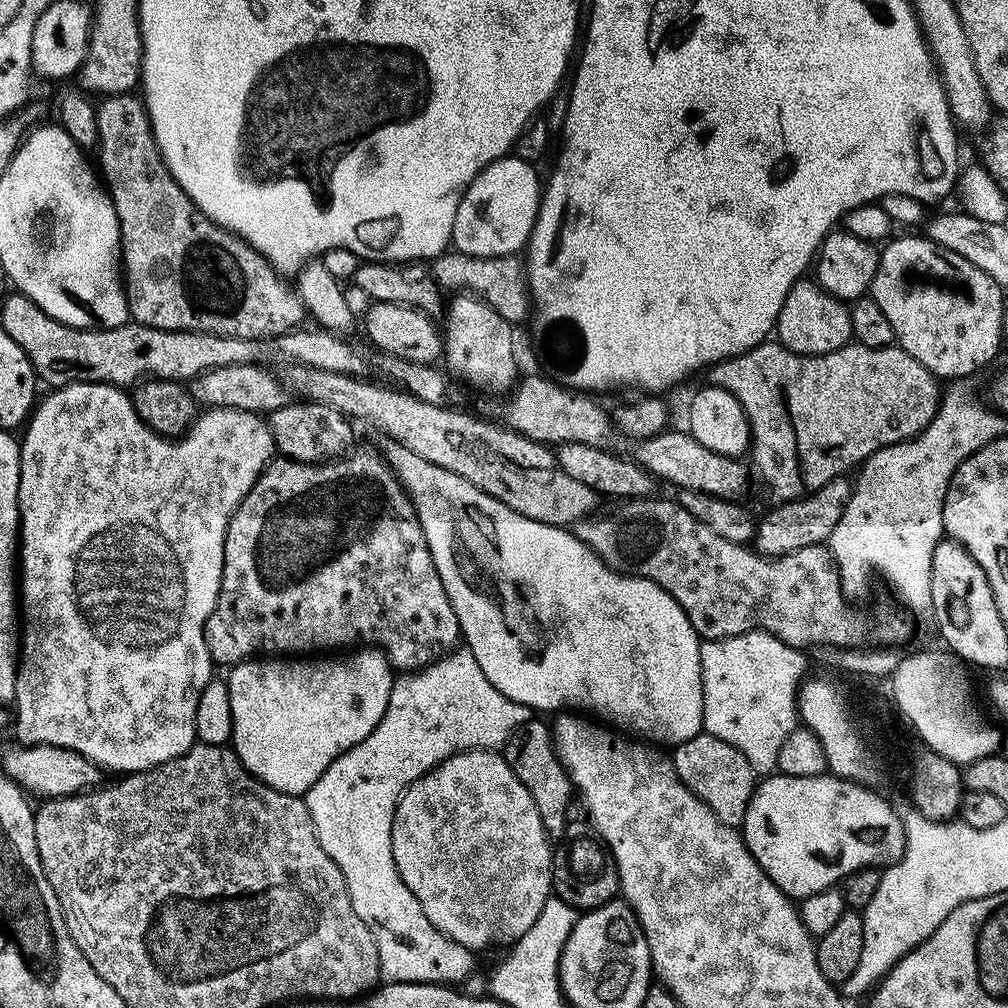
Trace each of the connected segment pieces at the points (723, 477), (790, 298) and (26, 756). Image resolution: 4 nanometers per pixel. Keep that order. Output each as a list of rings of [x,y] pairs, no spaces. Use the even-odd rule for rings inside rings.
[[[665,430],[657,436],[651,436],[649,440],[641,440],[635,445],[636,453],[634,459],[641,468],[645,468],[647,472],[651,472],[657,481],[665,480],[668,484],[673,484],[676,490],[685,492],[701,492],[702,494],[710,494],[717,496],[723,500],[735,501],[738,496],[744,492],[744,472],[740,469],[741,461],[731,456],[723,456],[714,450],[710,450],[706,446],[702,446],[702,442],[695,440],[691,432],[681,430],[681,432],[672,432],[673,430]]]
[[[801,278],[793,284],[790,294],[786,294],[786,302],[782,302],[782,310],[776,319],[774,336],[789,352],[797,352],[800,356],[825,356],[838,350],[843,344],[853,339],[850,308],[843,300],[828,295],[820,285],[808,278]]]
[[[33,744],[31,746],[19,746],[12,748],[4,756],[3,775],[13,780],[25,793],[39,798],[55,798],[57,796],[77,796],[79,792],[87,792],[101,783],[102,769],[94,762],[90,762],[85,756],[79,756],[68,748],[55,748],[52,744]]]

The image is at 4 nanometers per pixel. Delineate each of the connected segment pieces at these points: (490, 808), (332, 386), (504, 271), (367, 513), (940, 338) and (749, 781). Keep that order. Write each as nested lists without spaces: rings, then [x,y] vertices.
[[[496,750],[459,752],[443,760],[437,768],[432,768],[426,774],[422,774],[422,778],[415,780],[400,795],[400,801],[397,802],[394,810],[394,822],[390,834],[390,842],[394,850],[394,866],[402,878],[402,882],[406,882],[410,894],[414,894],[414,898],[418,898],[426,918],[430,918],[430,922],[442,934],[446,934],[446,938],[458,942],[463,948],[469,950],[488,948],[491,944],[511,946],[522,938],[522,934],[526,934],[526,930],[530,930],[530,926],[534,926],[534,922],[538,922],[538,914],[542,914],[542,906],[546,906],[546,902],[553,895],[552,853],[554,844],[548,839],[550,839],[550,833],[544,827],[542,818],[538,814],[538,806],[534,806],[534,798],[530,798],[530,790],[526,790],[526,786],[522,786],[522,782],[518,782],[514,770],[504,761],[503,755]]]
[[[305,364],[283,365],[285,368],[278,372],[278,379],[293,397],[303,398],[314,404],[325,404],[334,410],[343,412],[345,416],[356,420],[369,420],[376,428],[384,431],[385,437],[396,440],[402,446],[414,450],[418,458],[426,458],[426,462],[434,462],[434,466],[442,466],[442,470],[450,470],[462,478],[466,478],[478,490],[490,494],[490,498],[498,498],[510,510],[522,514],[526,518],[534,518],[538,522],[558,524],[561,526],[575,526],[581,520],[587,520],[592,512],[602,503],[602,497],[590,486],[578,482],[578,478],[570,478],[556,463],[556,453],[547,444],[539,444],[514,432],[507,426],[499,428],[484,420],[478,420],[468,412],[455,412],[444,404],[422,402],[412,393],[403,390],[393,390],[391,387],[378,388],[364,378],[353,378],[342,372],[331,372],[321,368],[311,368]]]
[[[446,250],[431,261],[430,275],[445,293],[471,294],[487,303],[508,321],[524,320],[528,312],[530,316],[530,292],[526,287],[526,268],[519,255],[471,256],[465,252]]]
[[[349,451],[343,458],[323,464],[303,464],[287,458],[273,459],[265,464],[263,472],[246,494],[246,498],[242,498],[242,502],[234,510],[224,539],[224,561],[218,602],[204,624],[206,646],[217,665],[239,664],[241,660],[256,658],[261,654],[324,654],[327,653],[324,652],[327,648],[344,648],[347,644],[360,646],[365,640],[368,643],[365,645],[375,646],[383,652],[393,669],[407,674],[424,668],[427,664],[433,664],[449,650],[457,647],[461,639],[458,618],[448,603],[442,578],[438,578],[438,570],[434,570],[434,558],[430,558],[430,546],[426,546],[426,534],[422,534],[412,500],[397,480],[396,473],[375,451],[356,451]]]
[[[924,234],[898,236],[883,245],[870,287],[872,300],[878,302],[878,310],[882,310],[882,314],[886,314],[886,322],[890,322],[895,343],[938,378],[968,376],[986,367],[995,358],[1000,348],[1000,335],[1005,331],[1002,314],[1006,304],[1001,287],[961,254],[944,249]]]
[[[706,731],[686,742],[675,745],[670,759],[676,767],[676,773],[682,783],[690,789],[723,824],[743,825],[746,810],[758,783],[757,773],[752,771],[750,762],[734,746],[714,738]]]

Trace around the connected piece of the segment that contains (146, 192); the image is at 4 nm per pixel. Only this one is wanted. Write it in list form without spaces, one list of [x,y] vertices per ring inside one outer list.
[[[125,94],[109,96],[99,103],[95,109],[100,152],[98,172],[118,218],[122,279],[128,294],[131,319],[137,324],[162,330],[209,332],[212,336],[261,342],[293,331],[299,325],[296,323],[306,316],[299,296],[280,281],[283,279],[276,269],[245,240],[234,232],[219,228],[196,211],[192,200],[181,190],[160,159],[143,99],[136,94]]]

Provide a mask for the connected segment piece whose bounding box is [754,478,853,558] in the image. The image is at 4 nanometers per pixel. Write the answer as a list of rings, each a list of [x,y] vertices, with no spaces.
[[[837,478],[826,482],[821,488],[811,489],[795,500],[789,500],[788,503],[777,503],[773,512],[759,517],[754,537],[755,551],[761,556],[775,558],[790,554],[794,550],[802,550],[806,546],[824,544],[834,526],[838,526],[838,518],[842,518],[844,507],[852,497],[853,485],[846,481],[847,479]]]

